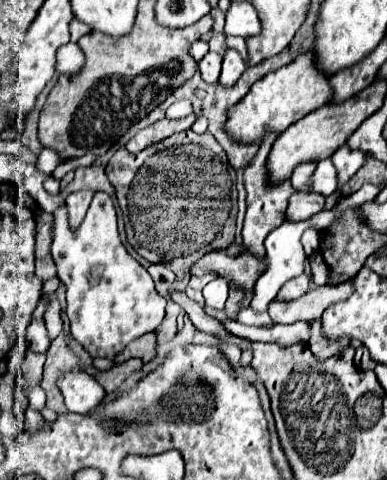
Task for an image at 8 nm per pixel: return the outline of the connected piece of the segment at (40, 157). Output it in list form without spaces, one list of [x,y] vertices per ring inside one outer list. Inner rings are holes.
[[[45,148],[37,154],[37,164],[35,166],[43,174],[53,174],[57,164],[61,164],[61,160],[57,160],[57,156],[53,156],[53,152],[49,152],[49,148]]]

